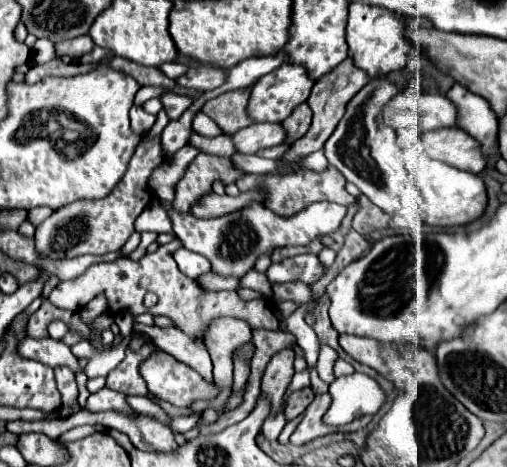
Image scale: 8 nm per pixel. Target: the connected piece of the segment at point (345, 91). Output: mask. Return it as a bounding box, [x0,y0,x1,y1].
[308,57,368,131]

